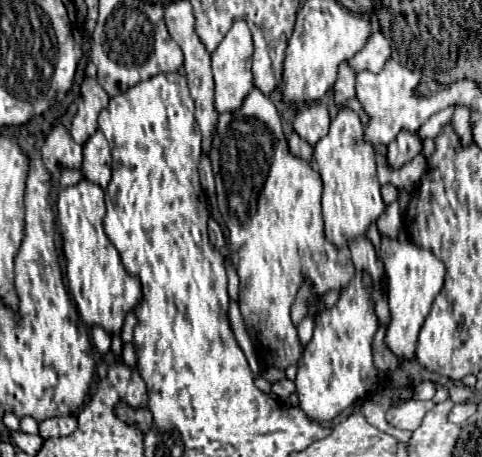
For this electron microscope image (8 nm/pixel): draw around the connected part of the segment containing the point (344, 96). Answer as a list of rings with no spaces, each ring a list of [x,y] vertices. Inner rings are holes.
[[[343,61],[339,65],[339,77],[335,81],[335,103],[337,107],[341,107],[349,97],[355,95],[355,71],[351,69],[351,65],[347,61]]]

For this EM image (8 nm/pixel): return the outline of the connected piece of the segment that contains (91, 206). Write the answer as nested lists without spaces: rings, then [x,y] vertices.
[[[87,179],[59,191],[57,225],[63,237],[63,257],[67,269],[69,291],[77,303],[81,319],[89,327],[103,327],[109,335],[121,335],[125,313],[141,305],[141,283],[123,267],[119,251],[103,231],[105,203],[103,189]]]

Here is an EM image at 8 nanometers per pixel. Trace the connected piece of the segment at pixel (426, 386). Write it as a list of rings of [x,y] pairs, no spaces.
[[[423,381],[417,389],[415,389],[415,399],[433,399],[433,395],[435,395],[435,389],[437,389],[437,385],[433,383],[433,381]]]

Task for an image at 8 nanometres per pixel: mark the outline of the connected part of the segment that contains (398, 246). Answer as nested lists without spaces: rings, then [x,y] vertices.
[[[389,237],[381,239],[379,259],[385,265],[389,283],[387,283],[387,297],[389,297],[389,309],[391,309],[391,325],[385,335],[385,343],[389,349],[401,359],[401,357],[415,357],[415,343],[419,329],[425,321],[425,317],[431,311],[431,303],[439,295],[447,267],[441,259],[437,259],[429,249],[423,249],[411,241],[397,243]]]

